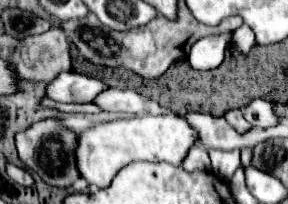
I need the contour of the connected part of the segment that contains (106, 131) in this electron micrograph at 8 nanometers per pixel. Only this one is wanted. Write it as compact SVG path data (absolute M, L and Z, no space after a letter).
M174 113L166 115L142 115L142 117L132 117L132 119L120 119L120 121L110 121L110 123L100 123L98 127L92 127L88 131L80 133L78 147L76 147L76 161L78 161L78 171L80 175L96 183L98 187L108 187L114 179L114 175L134 163L134 161L150 161L150 163L172 163L172 165L182 165L184 157L188 151L198 145L200 137L192 125Z

